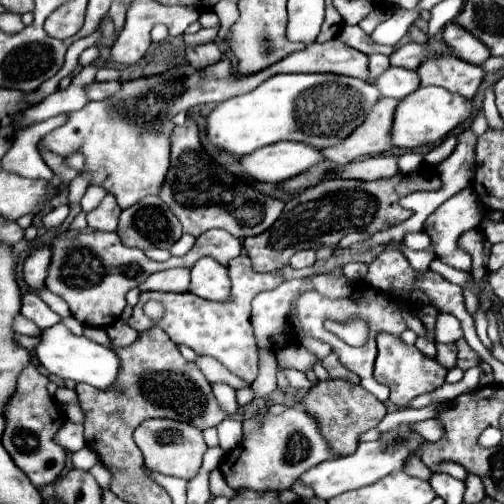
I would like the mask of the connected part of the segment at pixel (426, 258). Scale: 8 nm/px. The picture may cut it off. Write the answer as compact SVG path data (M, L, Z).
M402 244L402 254L408 258L408 262L410 262L410 266L414 268L414 272L420 276L420 274L424 274L426 270L428 270L428 266L430 266L430 262L436 258L436 254L434 254L434 248L430 246L430 250L426 250L426 252L414 252L414 250L410 250L410 248L406 248L404 244Z

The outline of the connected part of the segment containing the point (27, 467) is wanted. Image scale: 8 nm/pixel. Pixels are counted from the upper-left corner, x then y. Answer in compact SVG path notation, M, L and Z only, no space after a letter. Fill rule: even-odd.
M34 366L24 368L18 378L16 394L6 406L6 430L2 438L6 452L12 456L16 466L24 470L34 486L46 486L54 482L66 462L66 450L60 450L60 446L56 446L54 442L54 434L56 430L60 430L60 426L64 426L66 416L60 410L60 404L48 394L46 384L48 378L42 376Z

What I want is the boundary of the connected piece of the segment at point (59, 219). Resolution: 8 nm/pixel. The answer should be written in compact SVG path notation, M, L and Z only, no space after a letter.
M62 204L62 206L54 208L54 210L50 210L50 212L44 216L44 226L46 226L46 228L56 228L56 226L60 226L60 224L66 220L68 212L70 212L68 204Z

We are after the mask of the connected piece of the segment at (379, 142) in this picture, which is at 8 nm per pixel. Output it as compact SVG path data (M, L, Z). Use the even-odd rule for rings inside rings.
M380 98L374 110L368 114L366 122L358 126L344 142L322 150L326 160L334 164L348 164L352 160L360 160L366 156L378 156L392 150L392 112L396 110L398 100L394 98Z

